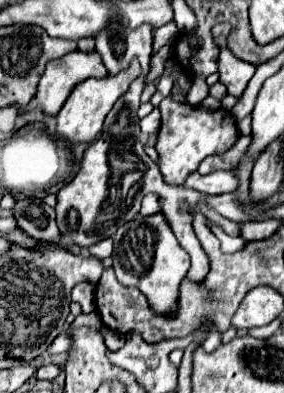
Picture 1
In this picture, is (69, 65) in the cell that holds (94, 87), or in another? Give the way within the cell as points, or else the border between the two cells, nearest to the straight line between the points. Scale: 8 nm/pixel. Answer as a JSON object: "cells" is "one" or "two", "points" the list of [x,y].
{"cells":"two","points":[[56,116],[77,84],[89,78],[105,78],[105,76],[108,76],[108,73]]}

